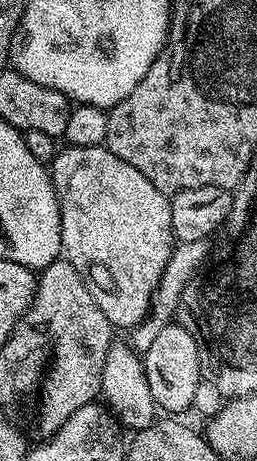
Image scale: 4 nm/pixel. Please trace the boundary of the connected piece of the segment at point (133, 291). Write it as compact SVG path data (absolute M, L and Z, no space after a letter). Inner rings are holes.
M64 145L49 163L49 173L59 201L61 240L66 261L77 268L93 300L97 300L97 308L105 312L112 327L134 328L146 318L151 308L151 297L173 249L170 197L153 188L153 184L149 184L133 164L125 164L121 156L113 156L106 145L89 148Z

